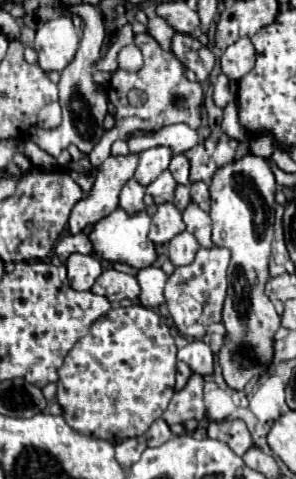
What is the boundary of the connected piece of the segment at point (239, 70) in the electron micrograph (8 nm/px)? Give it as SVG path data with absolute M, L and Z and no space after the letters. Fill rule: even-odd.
M241 37L237 43L229 45L221 55L221 69L229 79L239 81L255 67L255 49L249 37Z

